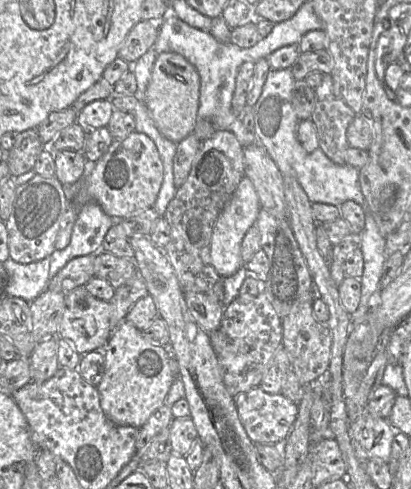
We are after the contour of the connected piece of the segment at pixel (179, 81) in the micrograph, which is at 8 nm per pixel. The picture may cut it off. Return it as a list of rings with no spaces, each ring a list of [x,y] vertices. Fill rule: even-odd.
[[[174,52],[157,55],[149,85],[145,93],[139,96],[163,137],[178,144],[193,133],[198,119],[200,76],[182,55]]]

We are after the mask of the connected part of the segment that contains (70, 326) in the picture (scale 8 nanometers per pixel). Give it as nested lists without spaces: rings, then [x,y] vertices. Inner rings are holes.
[[[85,286],[75,287],[65,294],[65,309],[58,327],[57,337],[69,341],[81,355],[94,350],[102,350],[111,337],[111,303],[97,299]]]

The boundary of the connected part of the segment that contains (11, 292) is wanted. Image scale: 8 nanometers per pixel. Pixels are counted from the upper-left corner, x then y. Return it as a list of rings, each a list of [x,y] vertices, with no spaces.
[[[9,257],[2,264],[9,275],[7,296],[20,297],[31,303],[47,289],[50,257],[27,264],[18,263]]]

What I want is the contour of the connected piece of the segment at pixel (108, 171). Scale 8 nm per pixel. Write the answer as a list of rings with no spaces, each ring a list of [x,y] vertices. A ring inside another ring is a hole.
[[[132,132],[123,140],[113,140],[108,151],[96,162],[92,172],[83,180],[83,185],[77,195],[70,201],[60,223],[60,229],[55,241],[55,248],[61,250],[67,247],[71,240],[73,226],[77,220],[80,208],[88,202],[97,202],[102,210],[111,217],[125,217],[134,212],[143,211],[154,206],[163,181],[163,164],[155,143],[147,135]]]

